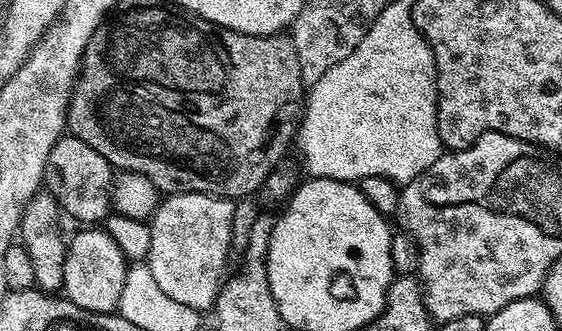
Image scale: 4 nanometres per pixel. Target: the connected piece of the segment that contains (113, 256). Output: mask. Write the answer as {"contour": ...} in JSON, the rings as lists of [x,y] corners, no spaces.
{"contour":[[[98,227],[85,229],[88,230],[78,232],[67,242],[63,263],[63,294],[83,310],[90,310],[92,313],[115,312],[120,306],[123,284],[128,274],[128,259],[125,259],[119,243],[110,234],[98,230]]]}

